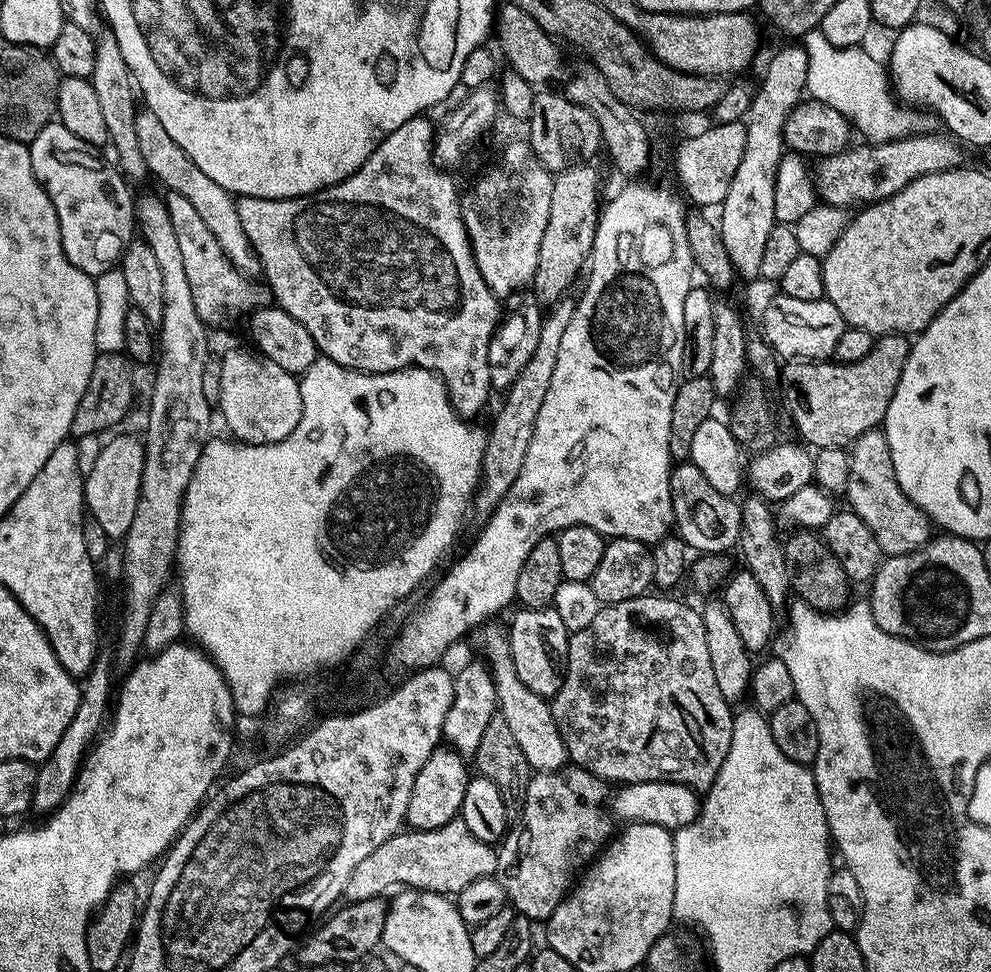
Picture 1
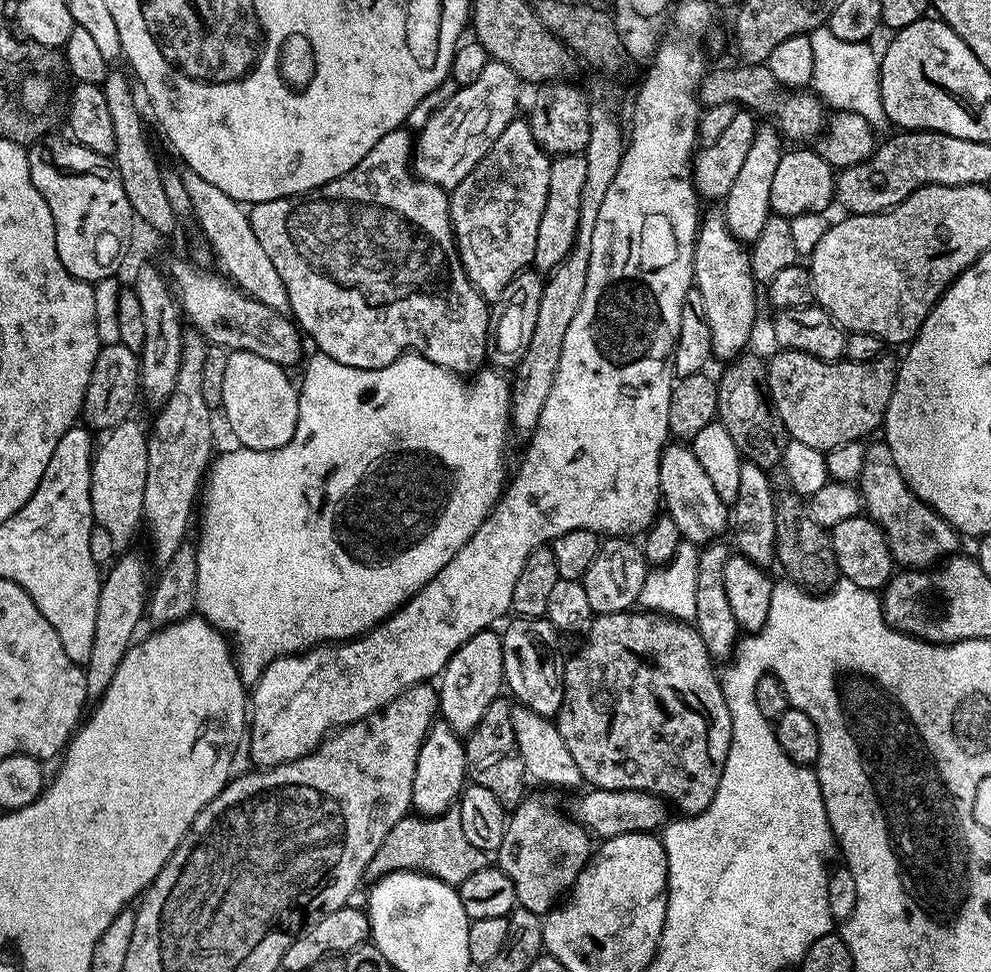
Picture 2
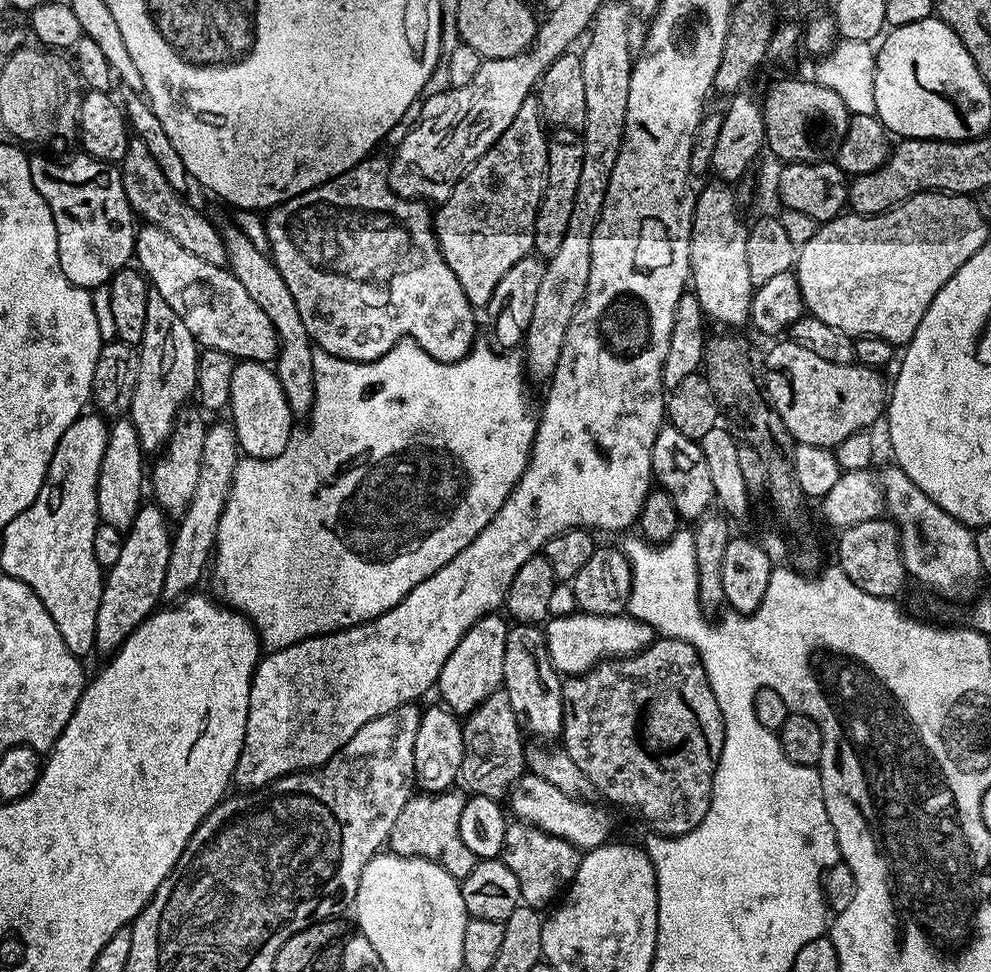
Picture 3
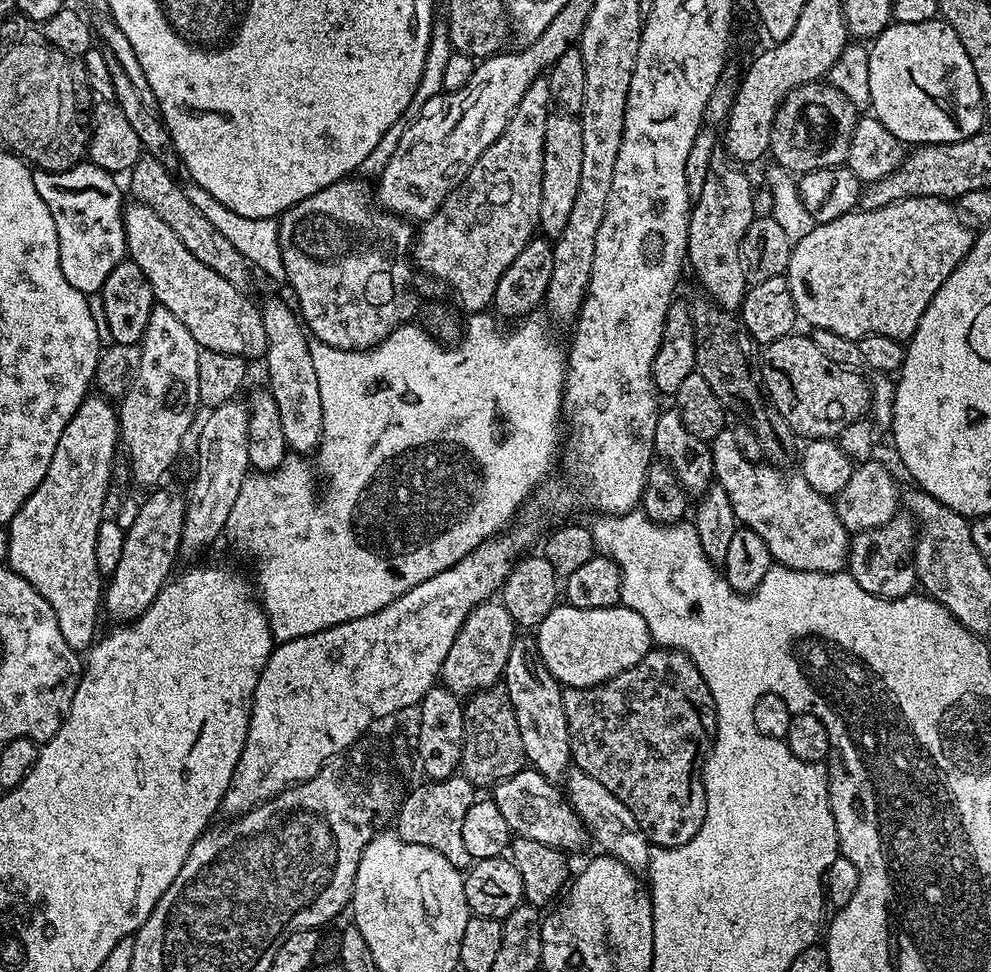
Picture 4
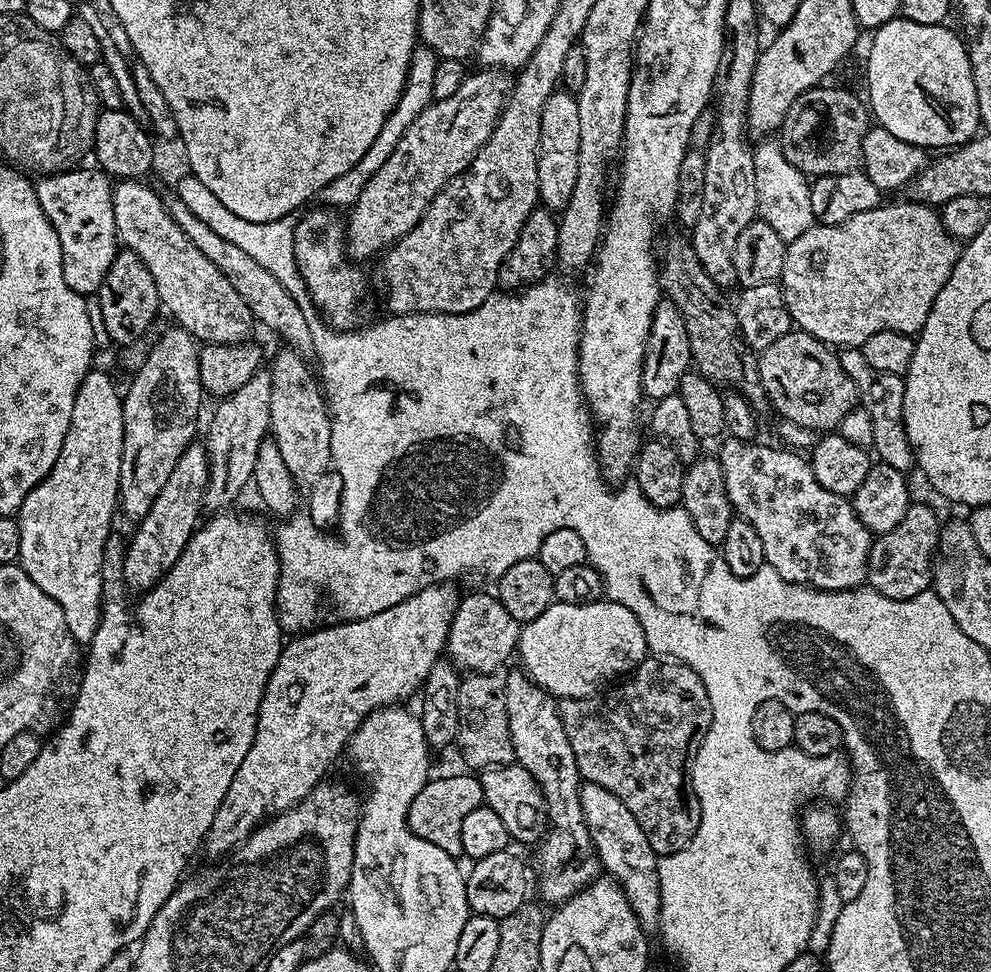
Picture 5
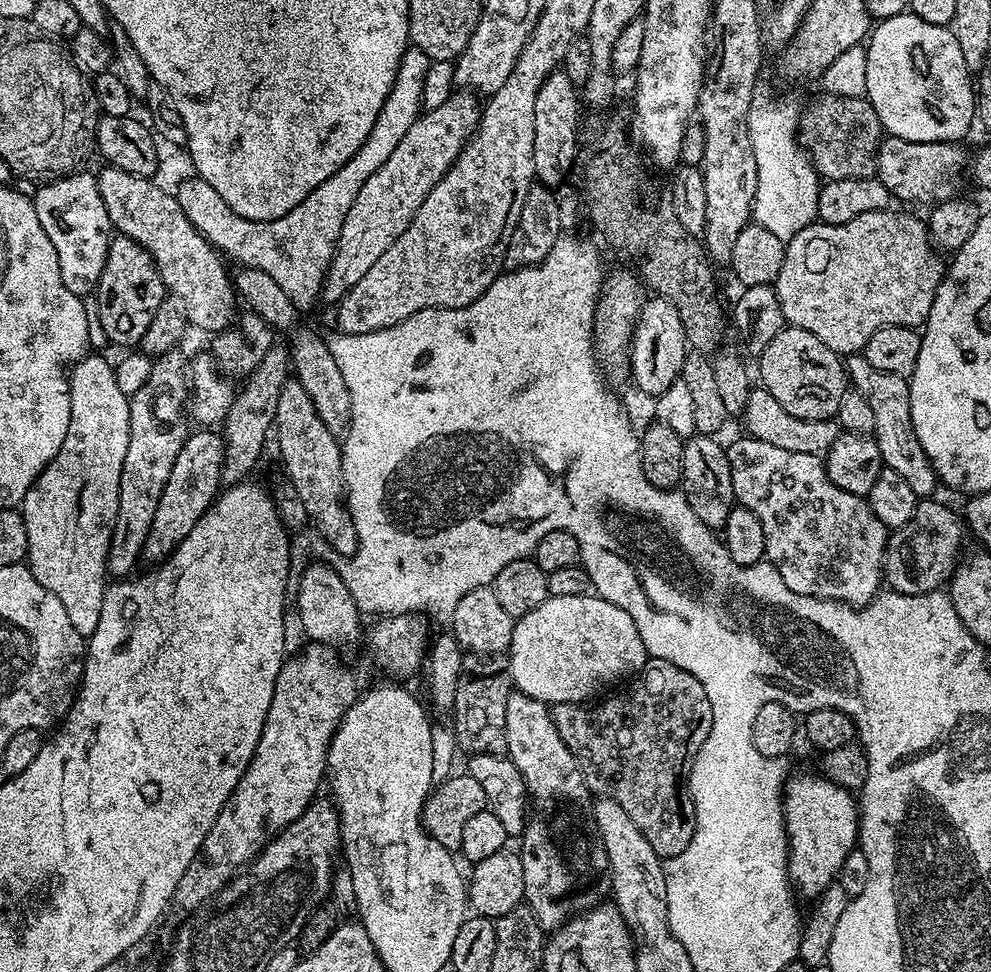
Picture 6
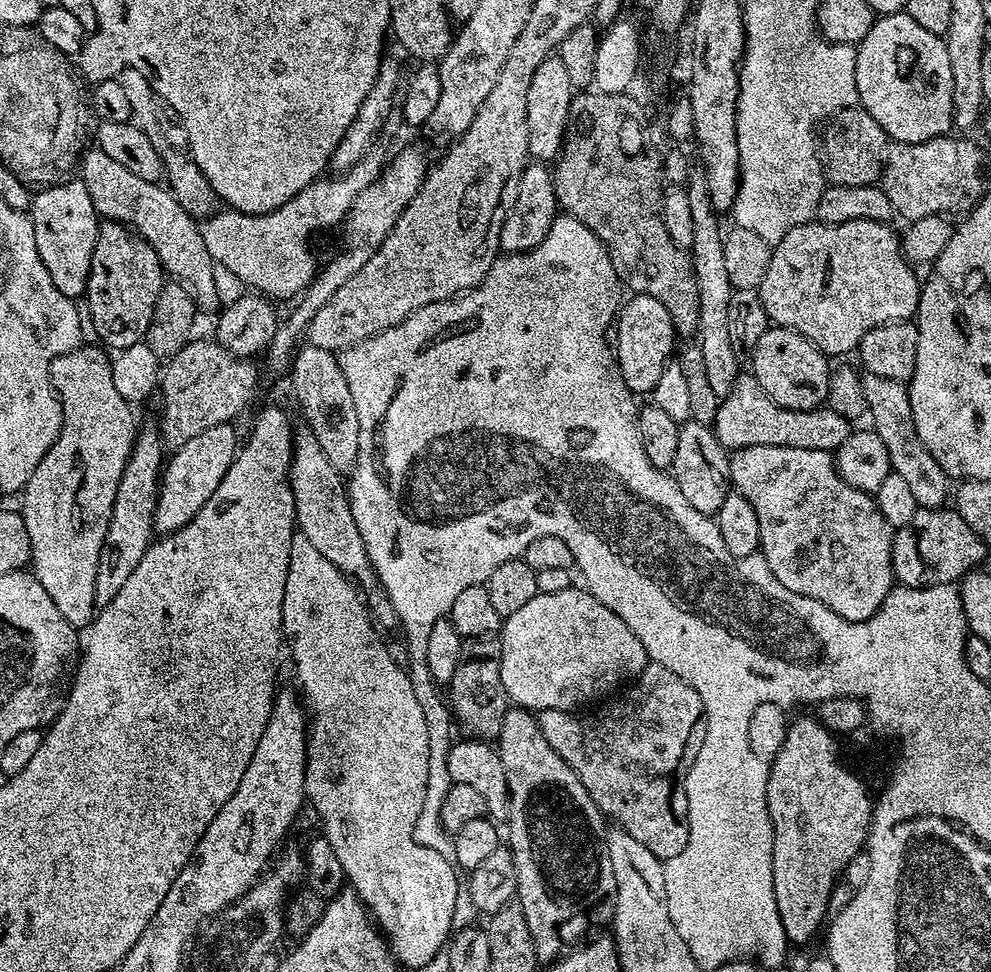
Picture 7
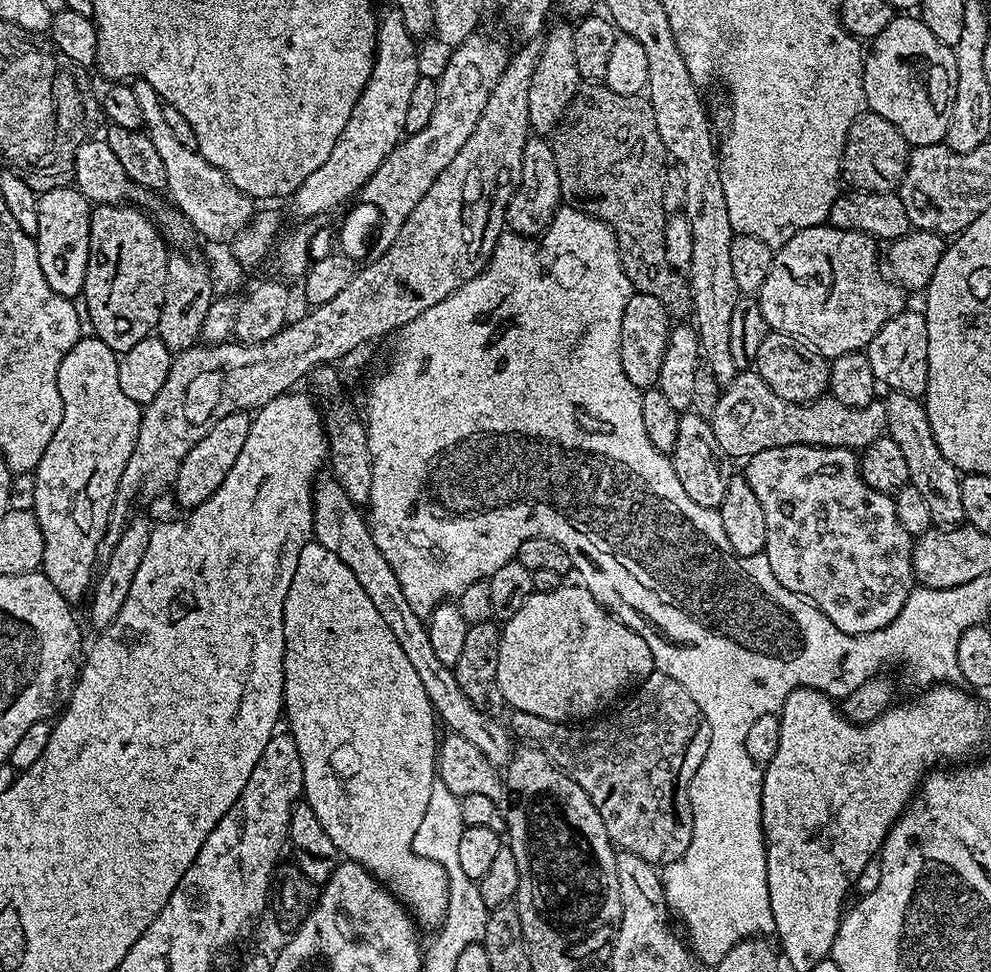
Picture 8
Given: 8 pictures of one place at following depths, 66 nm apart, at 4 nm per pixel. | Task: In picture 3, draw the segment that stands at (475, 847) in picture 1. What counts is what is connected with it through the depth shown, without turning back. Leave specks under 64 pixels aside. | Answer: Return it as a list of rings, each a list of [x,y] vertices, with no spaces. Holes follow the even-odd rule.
[[[453,786],[445,792],[420,792],[412,795],[402,806],[394,826],[390,826],[391,851],[399,856],[421,856],[437,861],[455,880],[464,880],[474,870],[477,859],[462,842],[462,806],[466,806],[468,796],[459,787]]]

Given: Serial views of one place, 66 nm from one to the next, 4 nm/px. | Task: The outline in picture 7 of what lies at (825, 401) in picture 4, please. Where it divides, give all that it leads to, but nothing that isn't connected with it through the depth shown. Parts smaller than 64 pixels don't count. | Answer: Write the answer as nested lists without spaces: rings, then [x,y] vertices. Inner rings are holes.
[[[769,327],[758,346],[751,349],[750,356],[751,375],[755,376],[762,390],[766,390],[766,394],[770,394],[774,402],[778,402],[778,406],[798,412],[810,412],[829,399],[829,357],[802,334],[791,332],[789,328]]]

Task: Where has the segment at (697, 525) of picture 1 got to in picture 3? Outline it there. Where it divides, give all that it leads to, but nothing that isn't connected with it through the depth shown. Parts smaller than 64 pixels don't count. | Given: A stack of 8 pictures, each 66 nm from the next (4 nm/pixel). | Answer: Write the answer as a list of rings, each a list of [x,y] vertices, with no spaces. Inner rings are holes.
[[[671,426],[660,429],[658,438],[652,447],[652,475],[655,483],[664,489],[664,492],[674,498],[674,506],[678,510],[681,521],[699,521],[701,516],[709,515],[716,495],[714,482],[710,482],[710,469],[706,463],[706,454],[702,454],[699,440],[686,438],[682,430]]]

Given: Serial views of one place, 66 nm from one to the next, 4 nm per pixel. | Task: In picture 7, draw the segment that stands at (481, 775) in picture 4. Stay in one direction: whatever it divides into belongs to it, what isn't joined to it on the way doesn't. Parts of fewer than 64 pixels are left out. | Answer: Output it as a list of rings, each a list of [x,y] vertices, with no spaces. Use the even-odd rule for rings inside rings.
[[[468,638],[464,642],[464,653],[458,670],[450,685],[450,707],[455,719],[465,728],[469,737],[485,742],[497,739],[502,730],[510,701],[506,686],[502,686],[500,677],[500,645],[492,638]]]

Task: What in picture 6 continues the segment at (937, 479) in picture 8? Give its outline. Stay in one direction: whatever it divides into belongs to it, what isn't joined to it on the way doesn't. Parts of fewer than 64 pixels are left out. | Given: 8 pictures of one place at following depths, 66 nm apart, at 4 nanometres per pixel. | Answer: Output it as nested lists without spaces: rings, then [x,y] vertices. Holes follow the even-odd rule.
[[[852,354],[847,357],[846,376],[851,387],[853,384],[860,391],[866,412],[874,416],[871,435],[882,454],[885,469],[898,474],[898,478],[902,478],[902,482],[906,482],[906,486],[914,490],[917,498],[931,497],[935,493],[932,491],[938,488],[938,481],[930,458],[926,458],[926,450],[922,450],[922,442],[918,442],[914,434],[914,422],[910,418],[908,380],[903,376],[882,374],[882,370],[874,370],[874,366],[866,362],[863,354]]]

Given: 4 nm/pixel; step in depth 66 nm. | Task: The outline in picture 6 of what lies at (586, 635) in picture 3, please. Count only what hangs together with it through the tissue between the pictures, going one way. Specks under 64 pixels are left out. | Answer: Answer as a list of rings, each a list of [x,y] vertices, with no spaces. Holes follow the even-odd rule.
[[[589,594],[566,598],[549,596],[542,602],[542,606],[519,617],[512,625],[512,646],[506,653],[506,659],[506,668],[515,691],[530,698],[538,698],[543,704],[551,706],[591,701],[601,695],[599,692],[603,688],[618,683],[623,676],[635,677],[649,663],[650,657],[646,646],[642,646],[642,638],[638,634],[638,626],[634,626],[634,618],[630,618],[626,610],[606,602],[601,596]]]

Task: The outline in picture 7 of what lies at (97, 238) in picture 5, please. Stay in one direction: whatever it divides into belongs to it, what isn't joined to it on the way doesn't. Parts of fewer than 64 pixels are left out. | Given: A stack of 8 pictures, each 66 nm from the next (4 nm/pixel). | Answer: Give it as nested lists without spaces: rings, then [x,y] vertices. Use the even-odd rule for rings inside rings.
[[[79,178],[41,187],[33,195],[30,219],[38,252],[46,270],[50,270],[50,278],[54,278],[54,286],[58,286],[58,290],[67,296],[83,297],[88,290],[88,275],[101,225],[94,202],[90,200],[90,190],[86,190],[83,180]]]

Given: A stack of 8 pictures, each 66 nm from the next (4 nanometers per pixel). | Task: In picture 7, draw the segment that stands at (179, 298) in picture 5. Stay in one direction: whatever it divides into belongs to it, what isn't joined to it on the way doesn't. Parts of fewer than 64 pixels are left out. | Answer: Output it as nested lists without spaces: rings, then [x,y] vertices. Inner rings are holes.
[[[99,146],[89,147],[83,153],[78,165],[78,176],[83,180],[86,190],[90,190],[90,200],[94,202],[97,217],[127,224],[144,240],[150,242],[165,273],[169,277],[183,278],[186,281],[197,309],[204,310],[215,306],[216,280],[212,277],[212,255],[210,250],[206,250],[206,242],[200,233],[197,217],[192,216],[179,204],[178,198],[171,190],[163,183],[146,182],[146,178],[137,178],[132,171],[126,170],[126,166],[121,166],[114,158],[110,158],[110,154],[106,154]]]

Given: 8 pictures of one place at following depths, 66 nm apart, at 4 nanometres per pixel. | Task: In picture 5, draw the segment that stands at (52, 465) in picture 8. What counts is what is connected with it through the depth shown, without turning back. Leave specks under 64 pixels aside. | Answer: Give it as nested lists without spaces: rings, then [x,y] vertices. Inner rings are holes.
[[[99,370],[88,372],[86,378],[82,378],[82,386],[78,386],[78,394],[74,398],[74,414],[70,414],[70,430],[66,430],[66,442],[62,442],[62,450],[58,454],[58,462],[54,462],[54,466],[50,470],[48,477],[34,490],[30,490],[26,502],[22,502],[18,513],[18,523],[20,525],[20,559],[18,563],[24,569],[24,573],[30,578],[30,582],[34,582],[34,586],[38,586],[38,590],[50,594],[50,598],[54,598],[54,602],[58,602],[58,606],[62,606],[62,614],[66,617],[66,626],[70,626],[70,634],[76,640],[77,644],[81,646],[91,644],[94,634],[100,625],[102,601],[106,596],[106,585],[103,578],[100,577],[100,567],[104,561],[104,544],[108,541],[109,535],[113,531],[112,515],[117,515],[118,512],[123,441],[124,402],[121,389],[116,389],[115,382],[106,373],[99,372]]]

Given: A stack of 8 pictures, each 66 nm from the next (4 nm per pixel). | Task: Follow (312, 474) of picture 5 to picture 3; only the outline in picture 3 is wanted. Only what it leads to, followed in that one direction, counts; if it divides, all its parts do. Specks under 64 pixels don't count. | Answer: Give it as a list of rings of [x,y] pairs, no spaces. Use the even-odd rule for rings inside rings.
[[[239,227],[224,228],[222,237],[228,255],[227,267],[234,274],[234,278],[242,282],[246,294],[250,294],[250,298],[254,298],[254,302],[258,302],[258,306],[266,310],[270,322],[274,322],[274,330],[280,339],[280,351],[276,353],[274,371],[282,390],[285,391],[290,410],[294,414],[307,414],[312,410],[314,398],[314,345],[308,337],[306,325],[302,322],[302,314],[298,314],[298,306],[294,306],[290,289],[287,288],[286,282],[282,282],[282,274],[278,274],[271,257],[263,249],[254,246],[254,242],[250,242],[248,235],[240,231]]]

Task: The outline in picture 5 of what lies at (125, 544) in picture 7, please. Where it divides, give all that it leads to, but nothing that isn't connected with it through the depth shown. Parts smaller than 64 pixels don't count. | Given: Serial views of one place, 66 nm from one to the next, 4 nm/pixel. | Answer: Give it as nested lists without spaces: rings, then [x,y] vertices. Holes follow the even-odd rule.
[[[171,326],[160,337],[155,337],[146,362],[131,377],[132,385],[123,393],[124,402],[124,441],[122,442],[122,466],[120,467],[120,494],[118,508],[131,522],[139,522],[154,506],[162,486],[166,486],[179,456],[187,450],[189,444],[197,439],[196,428],[192,423],[200,412],[200,375],[198,374],[197,341],[185,328]]]

